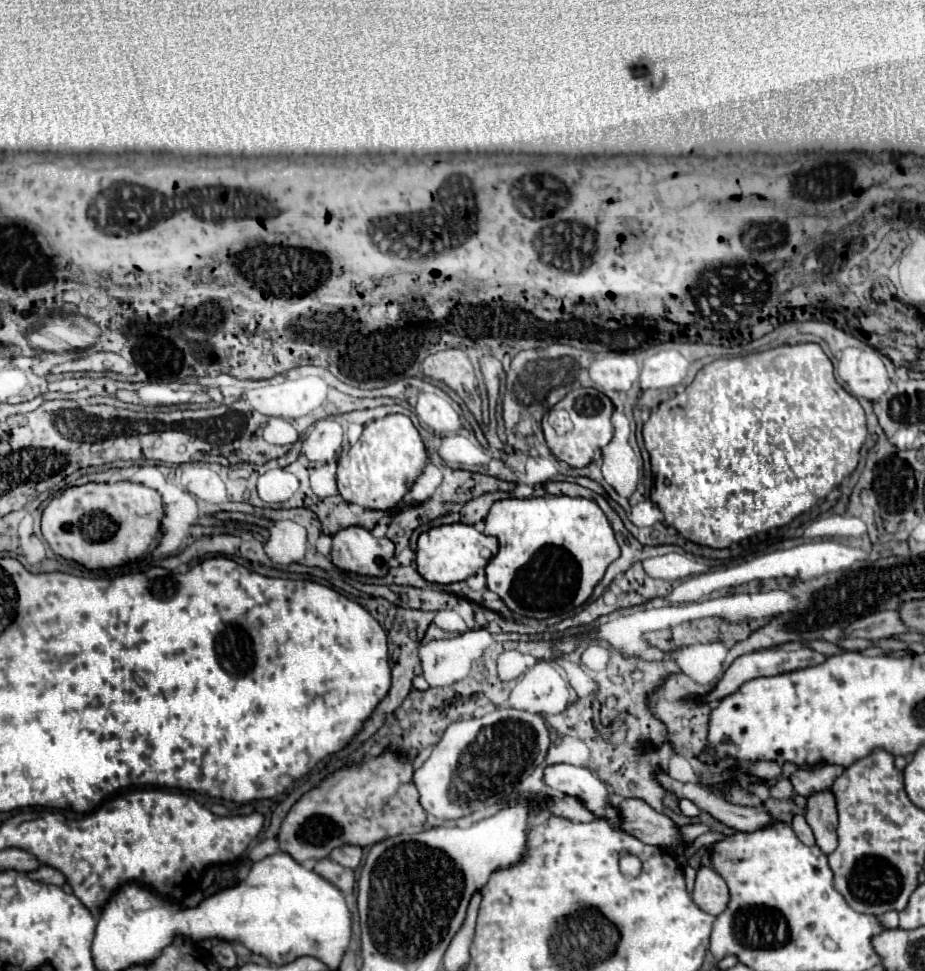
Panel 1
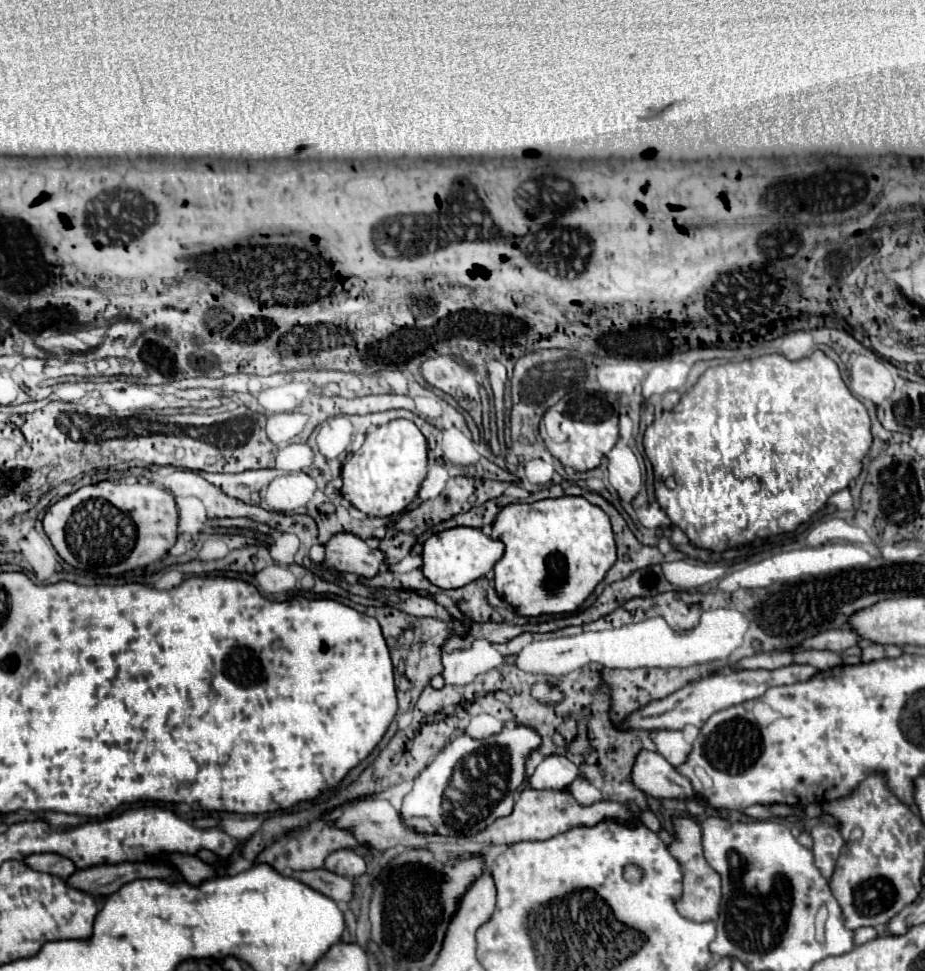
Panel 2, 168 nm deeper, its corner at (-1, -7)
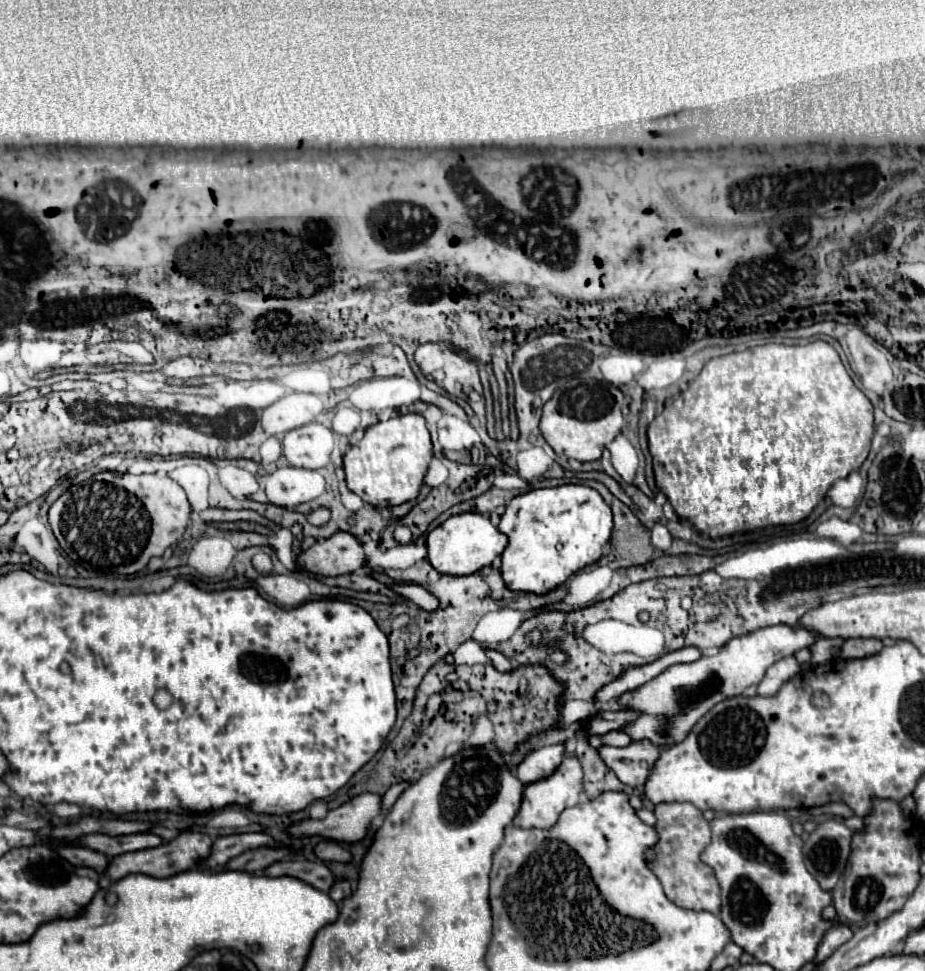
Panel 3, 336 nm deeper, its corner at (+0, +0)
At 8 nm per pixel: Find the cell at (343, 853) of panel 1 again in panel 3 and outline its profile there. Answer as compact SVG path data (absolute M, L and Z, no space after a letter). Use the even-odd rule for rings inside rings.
M320 840L316 846L314 846L314 854L324 860L324 862L348 862L350 860L350 852L344 850L338 842L334 840Z

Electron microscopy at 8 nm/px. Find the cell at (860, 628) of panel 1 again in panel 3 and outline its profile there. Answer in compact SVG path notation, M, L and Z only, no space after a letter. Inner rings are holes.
M770 626L758 628L752 634L742 634L730 638L714 656L702 656L696 662L674 664L660 672L656 678L648 680L636 690L628 690L616 698L616 704L624 710L636 710L640 716L636 722L622 726L634 742L650 740L654 746L676 746L692 730L692 726L708 712L712 706L724 698L734 698L744 694L752 684L758 684L768 666L786 658L788 654L808 648L818 636L800 626Z

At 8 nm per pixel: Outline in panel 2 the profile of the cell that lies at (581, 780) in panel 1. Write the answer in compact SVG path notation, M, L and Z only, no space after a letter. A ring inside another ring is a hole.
M551 755L545 757L543 763L535 769L529 779L533 789L559 789L559 785L571 785L575 779L581 779L581 771L567 757Z

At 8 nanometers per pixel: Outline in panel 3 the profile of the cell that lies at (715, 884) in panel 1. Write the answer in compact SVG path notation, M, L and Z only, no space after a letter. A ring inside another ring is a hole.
M656 804L654 808L658 842L648 850L648 862L652 862L652 872L664 886L664 894L670 902L688 910L706 910L712 914L720 912L720 886L716 882L714 870L700 860L700 854L710 842L710 824L704 820L702 812L692 804Z

